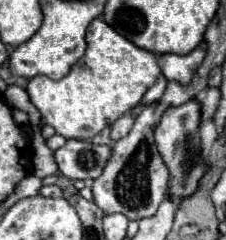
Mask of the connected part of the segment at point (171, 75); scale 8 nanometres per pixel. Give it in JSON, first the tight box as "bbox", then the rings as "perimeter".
{"bbox":[159,43,205,85],"perimeter":[[[201,43],[197,49],[193,49],[187,55],[175,55],[175,53],[165,53],[159,57],[159,67],[163,71],[163,75],[169,81],[177,81],[181,85],[189,85],[195,69],[201,65],[203,57],[205,57],[205,43]]]}

